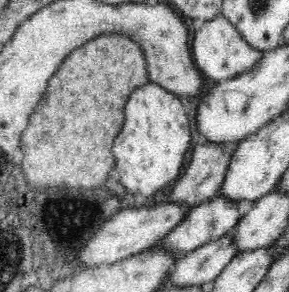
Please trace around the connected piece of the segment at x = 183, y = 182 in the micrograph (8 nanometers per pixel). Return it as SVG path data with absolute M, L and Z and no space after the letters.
M199 142L193 149L187 171L183 171L183 175L179 175L175 185L171 187L169 203L194 208L217 196L230 162L230 155L237 149L237 146L237 143L203 143L201 145Z

